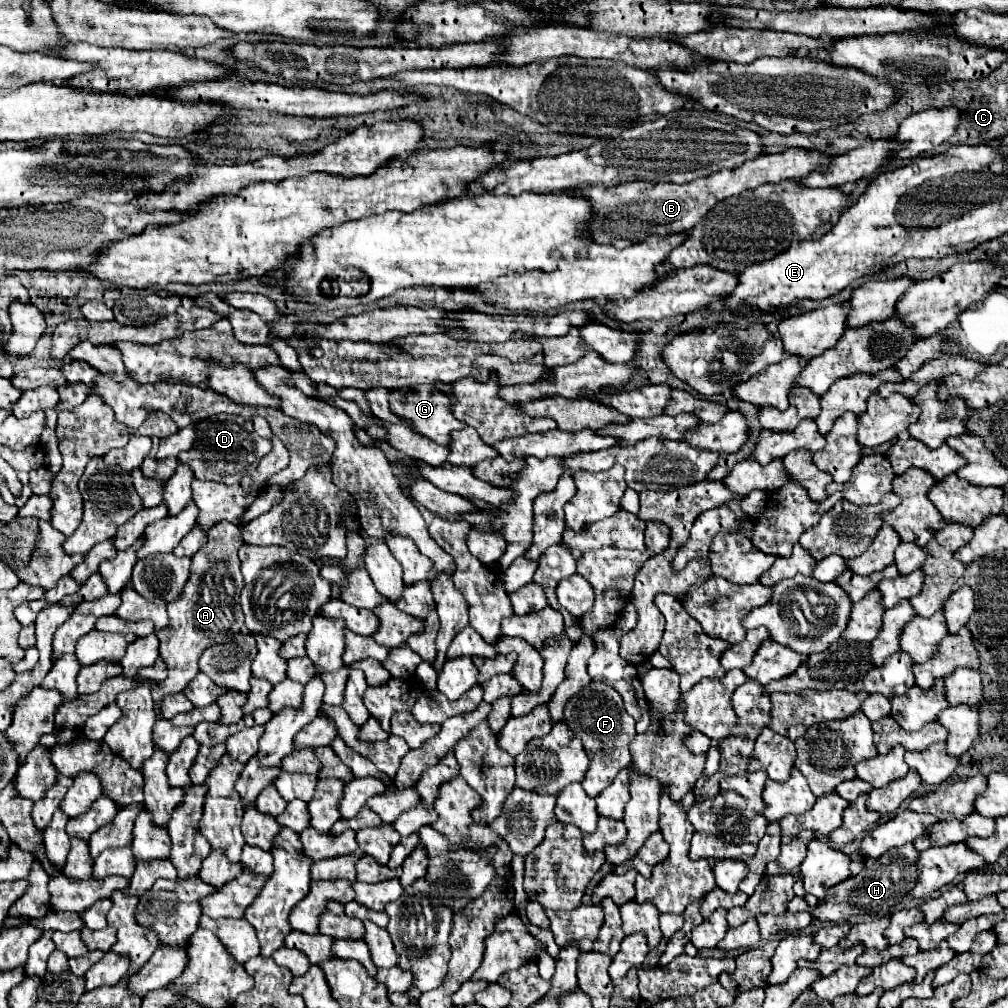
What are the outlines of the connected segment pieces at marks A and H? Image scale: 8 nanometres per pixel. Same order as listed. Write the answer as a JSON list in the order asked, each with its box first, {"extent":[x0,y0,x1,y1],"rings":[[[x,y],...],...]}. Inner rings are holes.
[{"extent":[152,523,244,719],"rings":[[[220,523],[220,525],[216,525],[216,529],[210,529],[206,545],[200,547],[196,557],[192,557],[192,569],[190,569],[188,585],[184,587],[184,597],[180,597],[180,601],[174,601],[168,605],[170,621],[162,631],[156,631],[156,635],[160,639],[160,657],[168,667],[168,679],[158,683],[156,689],[152,689],[158,719],[160,719],[160,709],[158,709],[160,697],[166,697],[168,693],[180,693],[186,689],[188,681],[192,681],[192,677],[196,677],[196,673],[198,673],[196,661],[200,659],[200,653],[204,649],[208,649],[208,645],[224,643],[224,641],[228,641],[228,637],[236,637],[236,633],[244,631],[244,613],[240,609],[240,591],[244,587],[244,579],[240,573],[240,559],[238,559],[238,549],[242,545],[244,543],[240,541],[240,527],[236,527],[232,523]]]},{"extent":[788,843,920,923],"rings":[[[912,843],[896,847],[884,857],[876,859],[874,863],[866,863],[864,869],[856,877],[848,877],[840,885],[834,885],[828,889],[826,897],[818,901],[816,907],[808,907],[804,897],[794,897],[788,905],[788,911],[798,913],[798,911],[808,911],[814,919],[824,921],[824,923],[848,923],[856,915],[886,915],[896,903],[900,903],[910,891],[916,881],[916,857],[920,853],[914,849]]]}]

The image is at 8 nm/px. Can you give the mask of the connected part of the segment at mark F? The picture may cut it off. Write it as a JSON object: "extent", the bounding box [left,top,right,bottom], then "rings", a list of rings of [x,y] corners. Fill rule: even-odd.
{"extent":[564,683,636,797],"rings":[[[590,683],[576,693],[576,697],[572,697],[572,701],[566,705],[564,721],[578,737],[582,737],[586,755],[590,757],[590,769],[582,781],[582,787],[590,797],[598,797],[614,781],[618,771],[630,765],[632,759],[628,745],[632,737],[636,737],[636,721],[624,711],[620,695],[602,683]]]}

